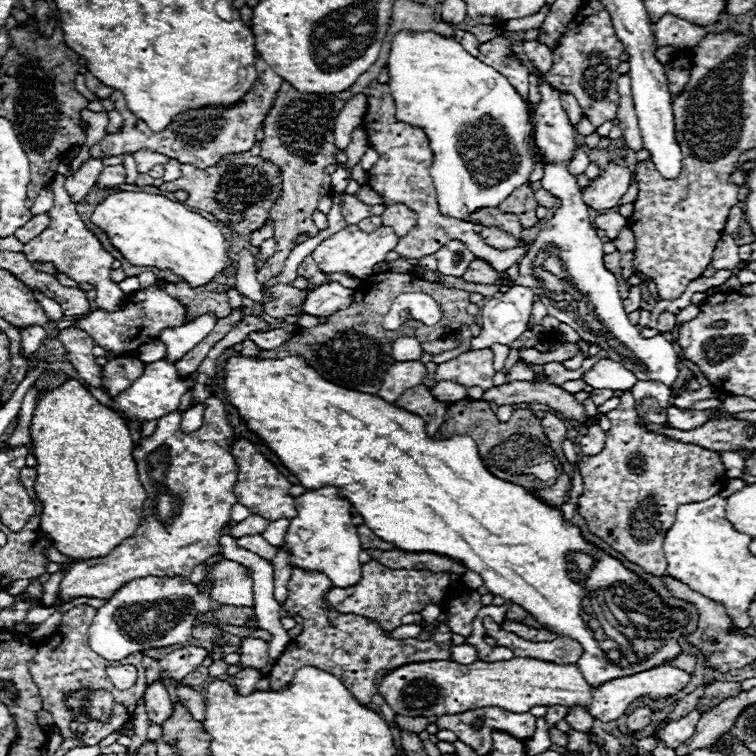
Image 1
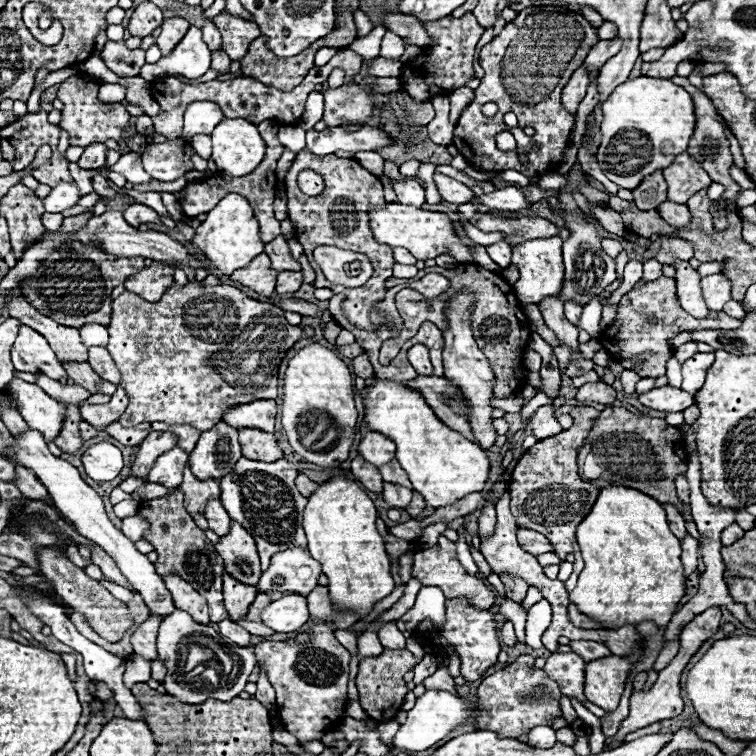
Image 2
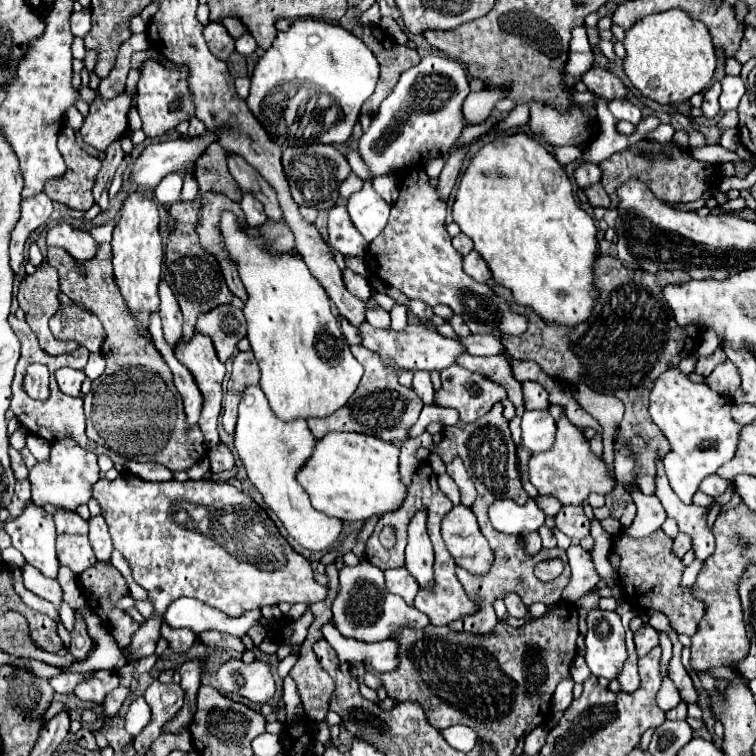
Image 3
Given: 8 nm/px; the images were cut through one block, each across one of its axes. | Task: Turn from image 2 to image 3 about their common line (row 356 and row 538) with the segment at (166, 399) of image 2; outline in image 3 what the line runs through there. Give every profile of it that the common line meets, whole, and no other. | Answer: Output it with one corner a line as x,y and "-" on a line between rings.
122,472
116,480
98,480
94,484
94,498
102,508
114,548
120,550
130,562
134,580
148,592
148,600
154,604
154,616
138,628
128,646
130,652
124,652
128,662
154,654
164,612
170,602
182,596
196,598
230,618
238,618
252,608
276,606
280,602
314,604
324,600
328,594
328,586
320,586
314,580
310,562
290,548
270,516
248,494
236,490
232,484
206,480
146,482
134,474

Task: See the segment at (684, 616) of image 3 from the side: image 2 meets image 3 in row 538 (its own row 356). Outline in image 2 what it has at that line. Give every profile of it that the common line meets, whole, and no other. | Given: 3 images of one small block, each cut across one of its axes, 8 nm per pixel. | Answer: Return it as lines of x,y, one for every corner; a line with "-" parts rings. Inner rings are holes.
660,276
658,280
646,282
642,288
632,288
628,294
622,296
618,304
616,318
612,326
606,328
602,334
602,346
616,358
616,360
628,360
628,358
644,358
646,362
636,364
632,370
640,374
642,378
658,378
666,374
666,360
674,354
674,348
668,344
670,338
684,330
696,329
735,329
743,320
736,320
724,312
710,312
708,320
696,320
690,314
686,314
676,296
676,280
-
650,320
656,320
654,324

